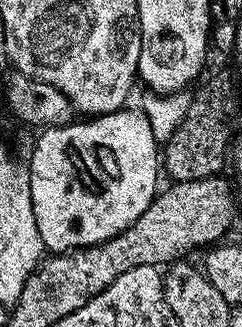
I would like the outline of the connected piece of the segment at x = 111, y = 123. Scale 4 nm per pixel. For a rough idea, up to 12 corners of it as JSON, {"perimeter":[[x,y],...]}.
{"perimeter":[[146,111],[45,128],[29,163],[48,253],[124,232],[155,199]]}

